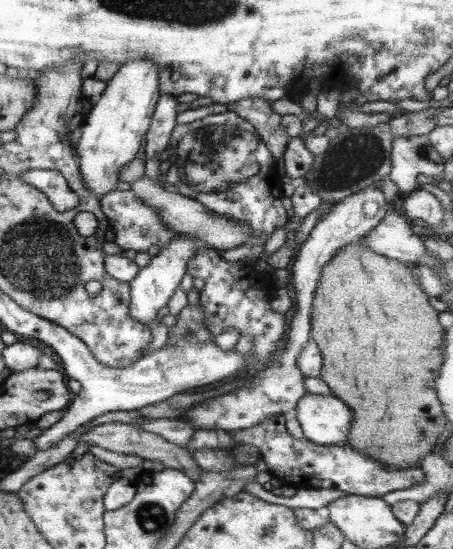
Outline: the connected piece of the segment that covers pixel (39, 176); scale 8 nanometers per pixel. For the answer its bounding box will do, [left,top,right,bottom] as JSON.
[18,169,79,212]

